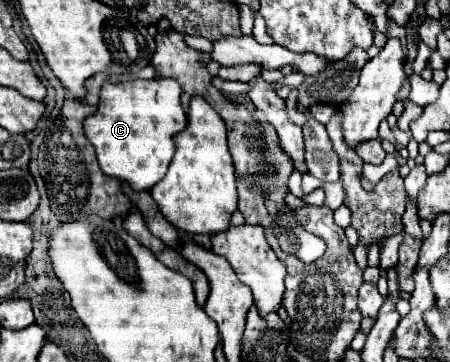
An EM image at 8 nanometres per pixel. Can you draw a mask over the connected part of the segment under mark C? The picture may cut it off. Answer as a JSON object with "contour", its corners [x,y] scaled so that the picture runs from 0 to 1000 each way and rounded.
{"contour":[[[300,218],[282,229],[233,229],[224,240],[224,279],[216,307],[184,334],[189,373],[207,395],[216,417],[216,445],[229,478],[282,500],[300,528],[336,522],[349,500],[358,500],[371,478],[371,456],[384,439],[384,373],[407,362],[416,345],[416,323],[402,287],[402,240],[389,218]]]}

